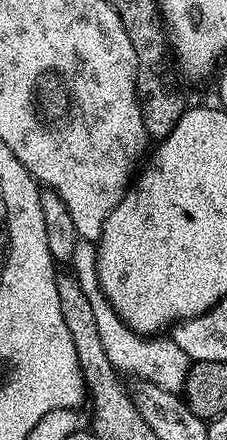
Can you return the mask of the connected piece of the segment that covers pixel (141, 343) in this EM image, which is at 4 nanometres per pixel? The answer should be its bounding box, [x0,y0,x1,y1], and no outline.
[70,239,186,393]

